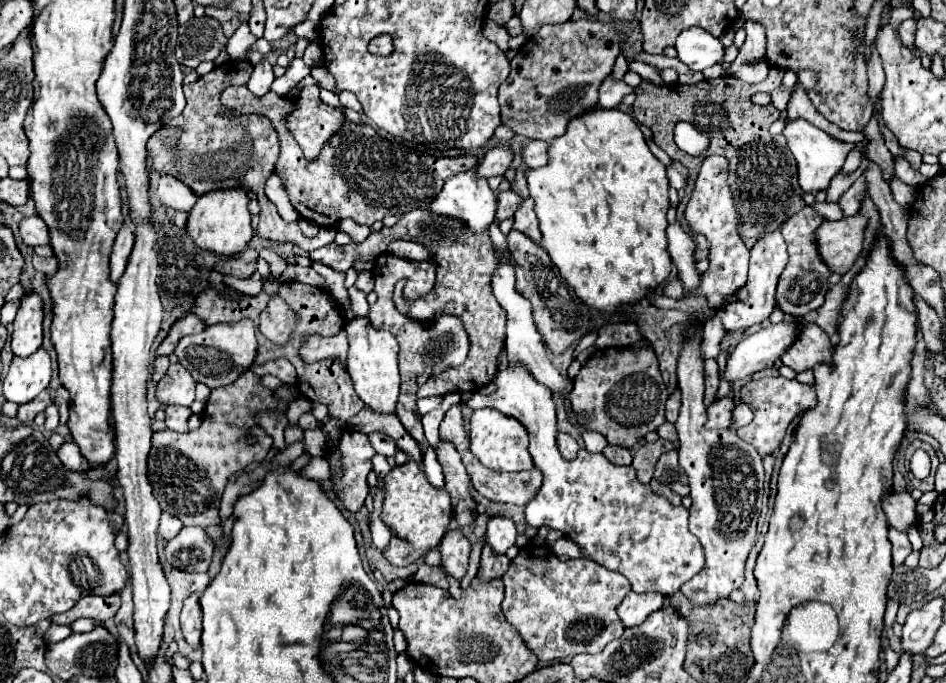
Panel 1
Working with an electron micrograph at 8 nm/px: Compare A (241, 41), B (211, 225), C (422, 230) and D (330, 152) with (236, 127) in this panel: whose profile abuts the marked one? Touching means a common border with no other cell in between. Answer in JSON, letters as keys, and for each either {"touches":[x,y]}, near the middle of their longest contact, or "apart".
{"A":{"touches":[236,59]},"B":{"touches":[224,188]},"C":{"touches":[321,247]},"D":{"touches":[253,114]}}

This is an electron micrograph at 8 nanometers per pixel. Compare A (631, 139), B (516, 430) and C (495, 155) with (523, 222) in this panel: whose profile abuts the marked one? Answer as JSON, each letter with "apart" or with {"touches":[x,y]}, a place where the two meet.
{"A":{"touches":[537,218]},"B":"apart","C":"apart"}

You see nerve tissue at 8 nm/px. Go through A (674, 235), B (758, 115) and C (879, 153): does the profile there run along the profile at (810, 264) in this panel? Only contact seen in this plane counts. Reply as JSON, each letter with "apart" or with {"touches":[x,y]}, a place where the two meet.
{"A":"apart","B":{"touches":[793,214]},"C":"apart"}

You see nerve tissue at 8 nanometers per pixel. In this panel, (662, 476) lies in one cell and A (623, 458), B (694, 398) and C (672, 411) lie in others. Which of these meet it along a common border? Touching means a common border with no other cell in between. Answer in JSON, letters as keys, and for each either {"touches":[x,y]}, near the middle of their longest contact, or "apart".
{"A":"apart","B":{"touches":[684,472]},"C":"apart"}

